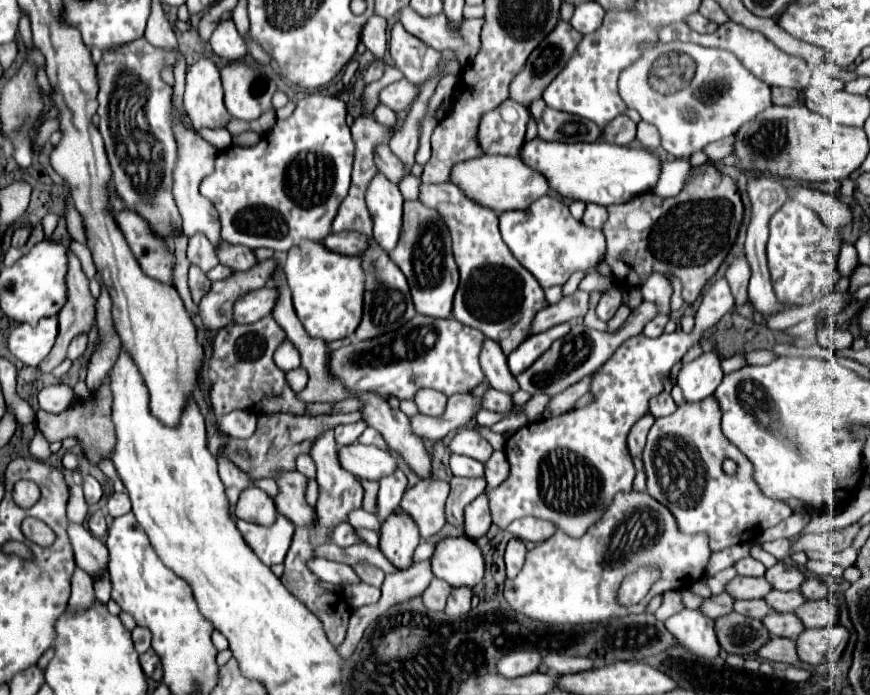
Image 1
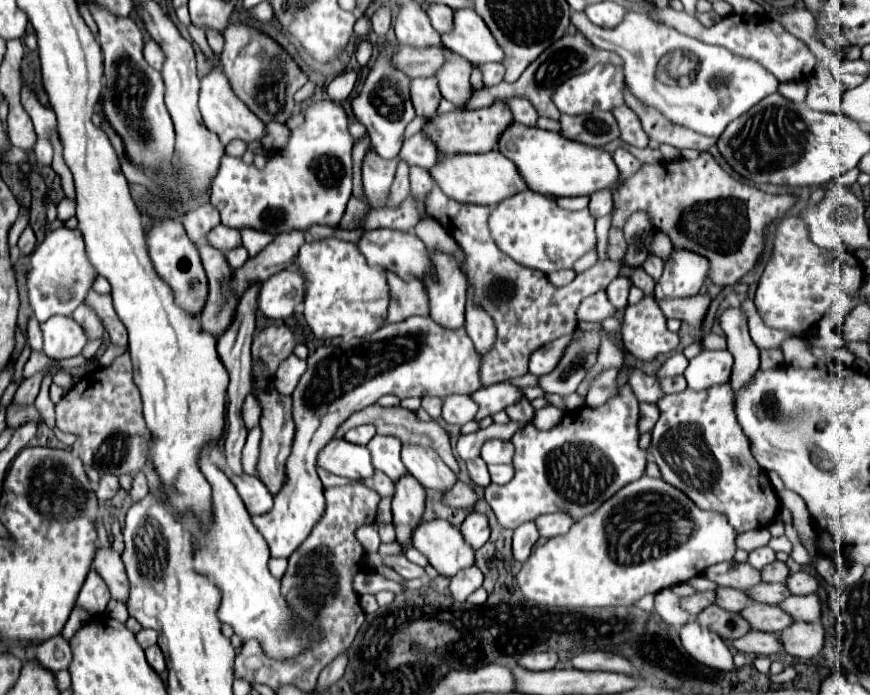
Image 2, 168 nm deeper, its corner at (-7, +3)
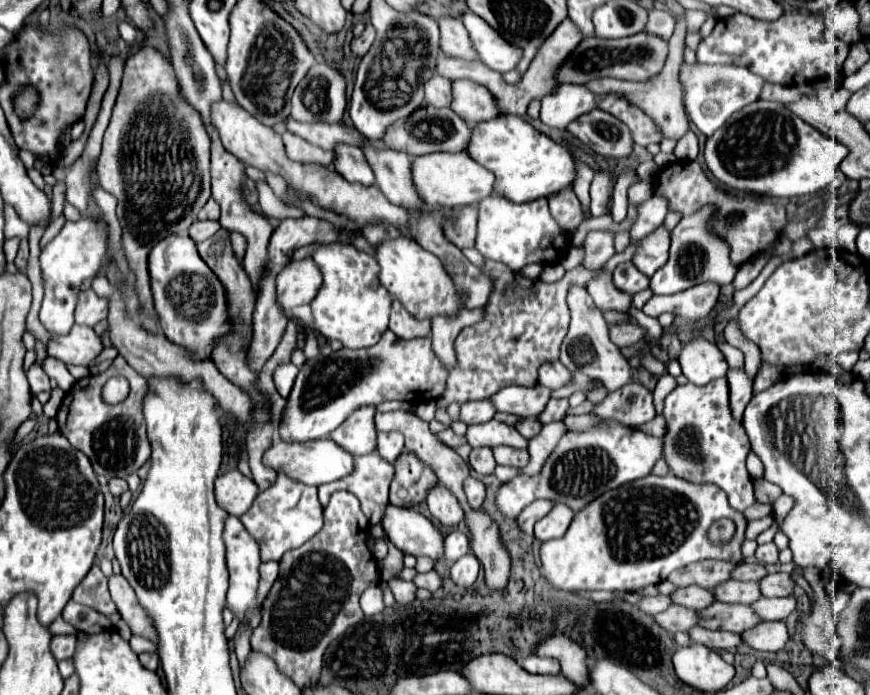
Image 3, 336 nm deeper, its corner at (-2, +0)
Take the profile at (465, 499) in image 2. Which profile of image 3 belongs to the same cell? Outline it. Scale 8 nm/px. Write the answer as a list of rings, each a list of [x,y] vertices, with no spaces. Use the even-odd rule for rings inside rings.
[[[466,478],[466,482],[464,482],[464,494],[466,494],[468,502],[470,502],[470,508],[478,510],[482,506],[482,502],[484,502],[486,488],[484,488],[484,484],[480,480]]]

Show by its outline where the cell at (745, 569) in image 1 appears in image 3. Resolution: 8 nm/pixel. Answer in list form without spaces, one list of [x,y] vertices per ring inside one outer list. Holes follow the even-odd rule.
[[[774,542],[770,544],[764,544],[764,546],[758,546],[756,554],[754,554],[756,562],[758,564],[764,564],[764,566],[772,566],[778,562],[778,548],[774,546]]]

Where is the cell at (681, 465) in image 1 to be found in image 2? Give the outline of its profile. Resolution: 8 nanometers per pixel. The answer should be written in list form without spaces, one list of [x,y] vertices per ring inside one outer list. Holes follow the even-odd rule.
[[[723,383],[723,385],[707,387],[703,391],[685,389],[681,393],[663,395],[657,407],[661,415],[653,427],[653,439],[649,451],[655,457],[655,463],[659,465],[663,479],[673,487],[679,487],[683,493],[687,493],[687,497],[691,497],[697,503],[697,507],[723,511],[737,533],[767,527],[767,523],[773,521],[775,511],[779,511],[779,499],[773,491],[769,477],[765,477],[765,471],[753,459],[749,449],[749,439],[743,435],[737,423],[735,397],[731,385]]]

